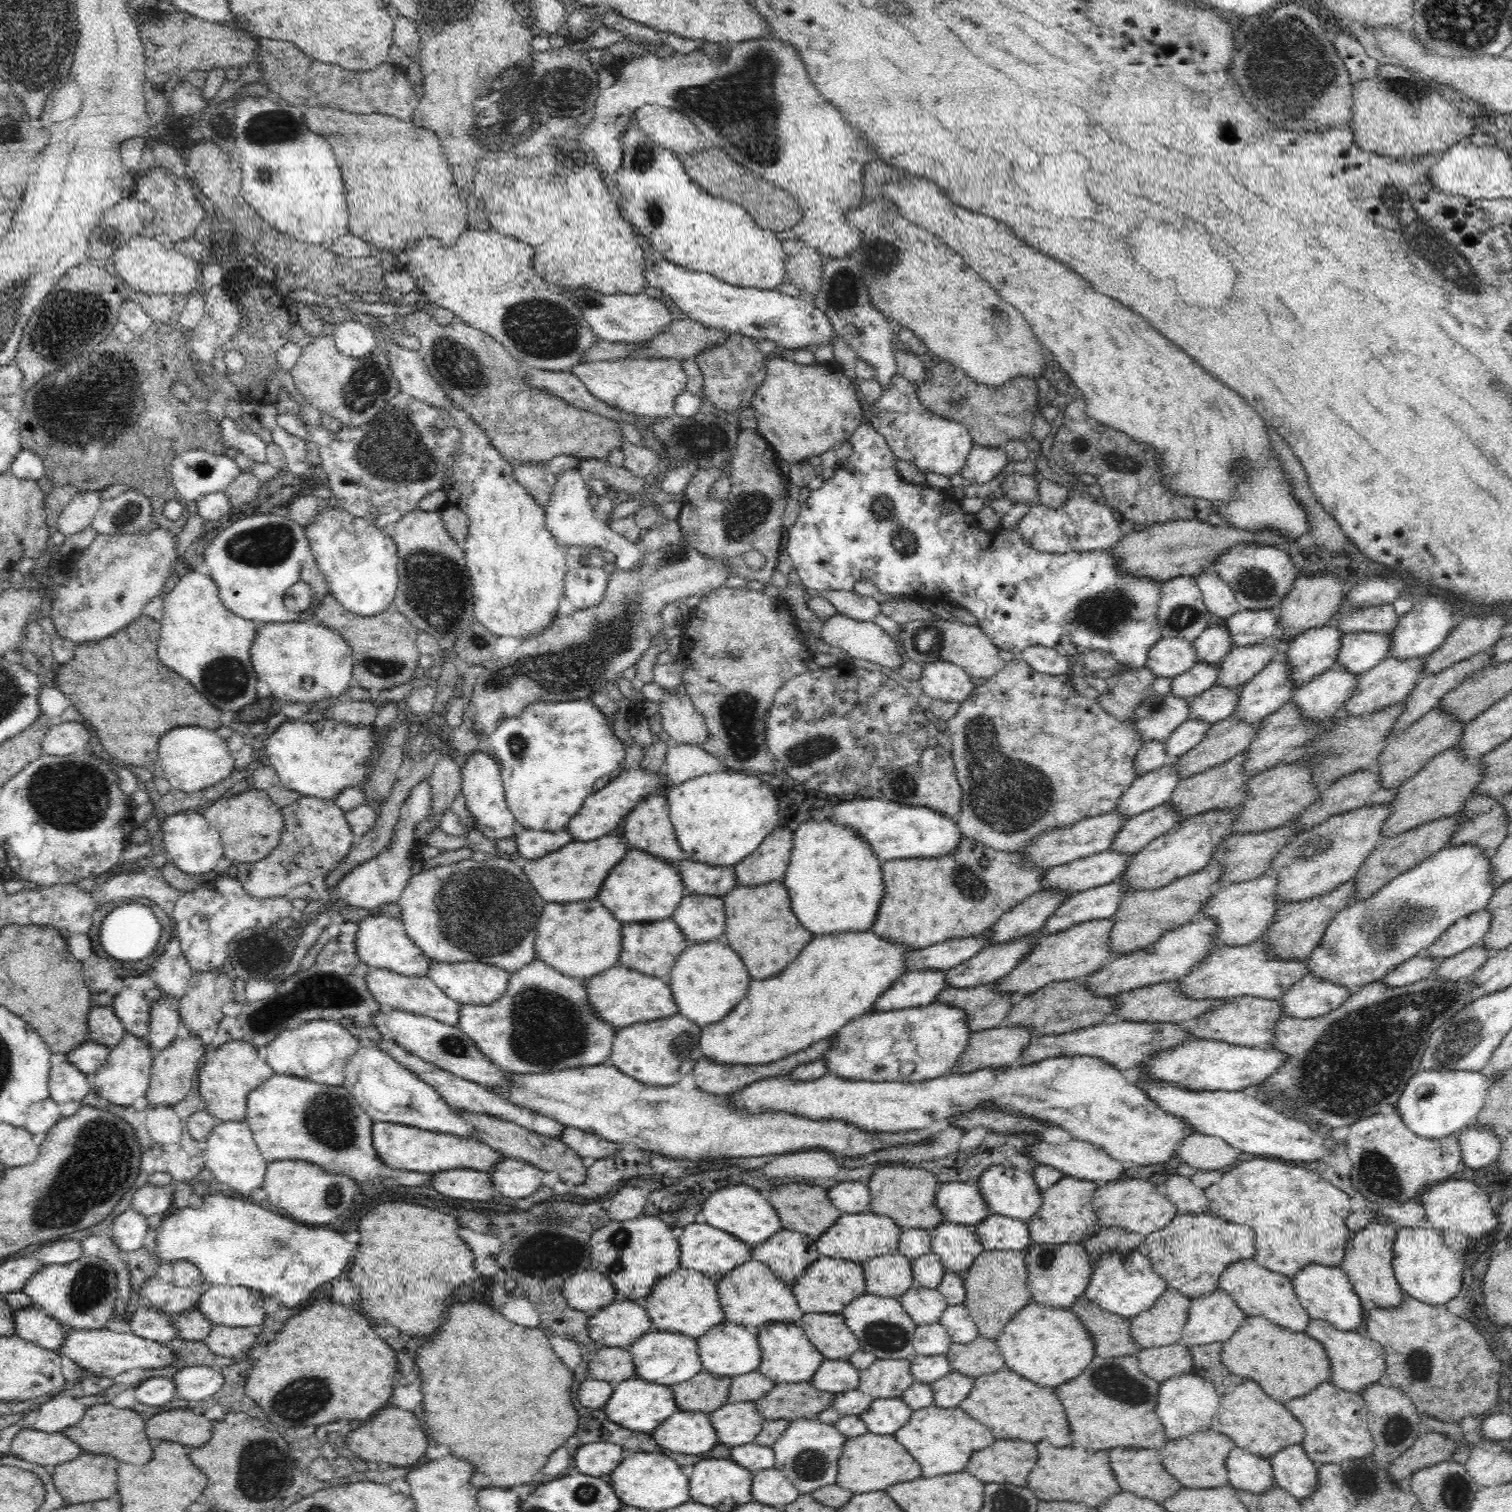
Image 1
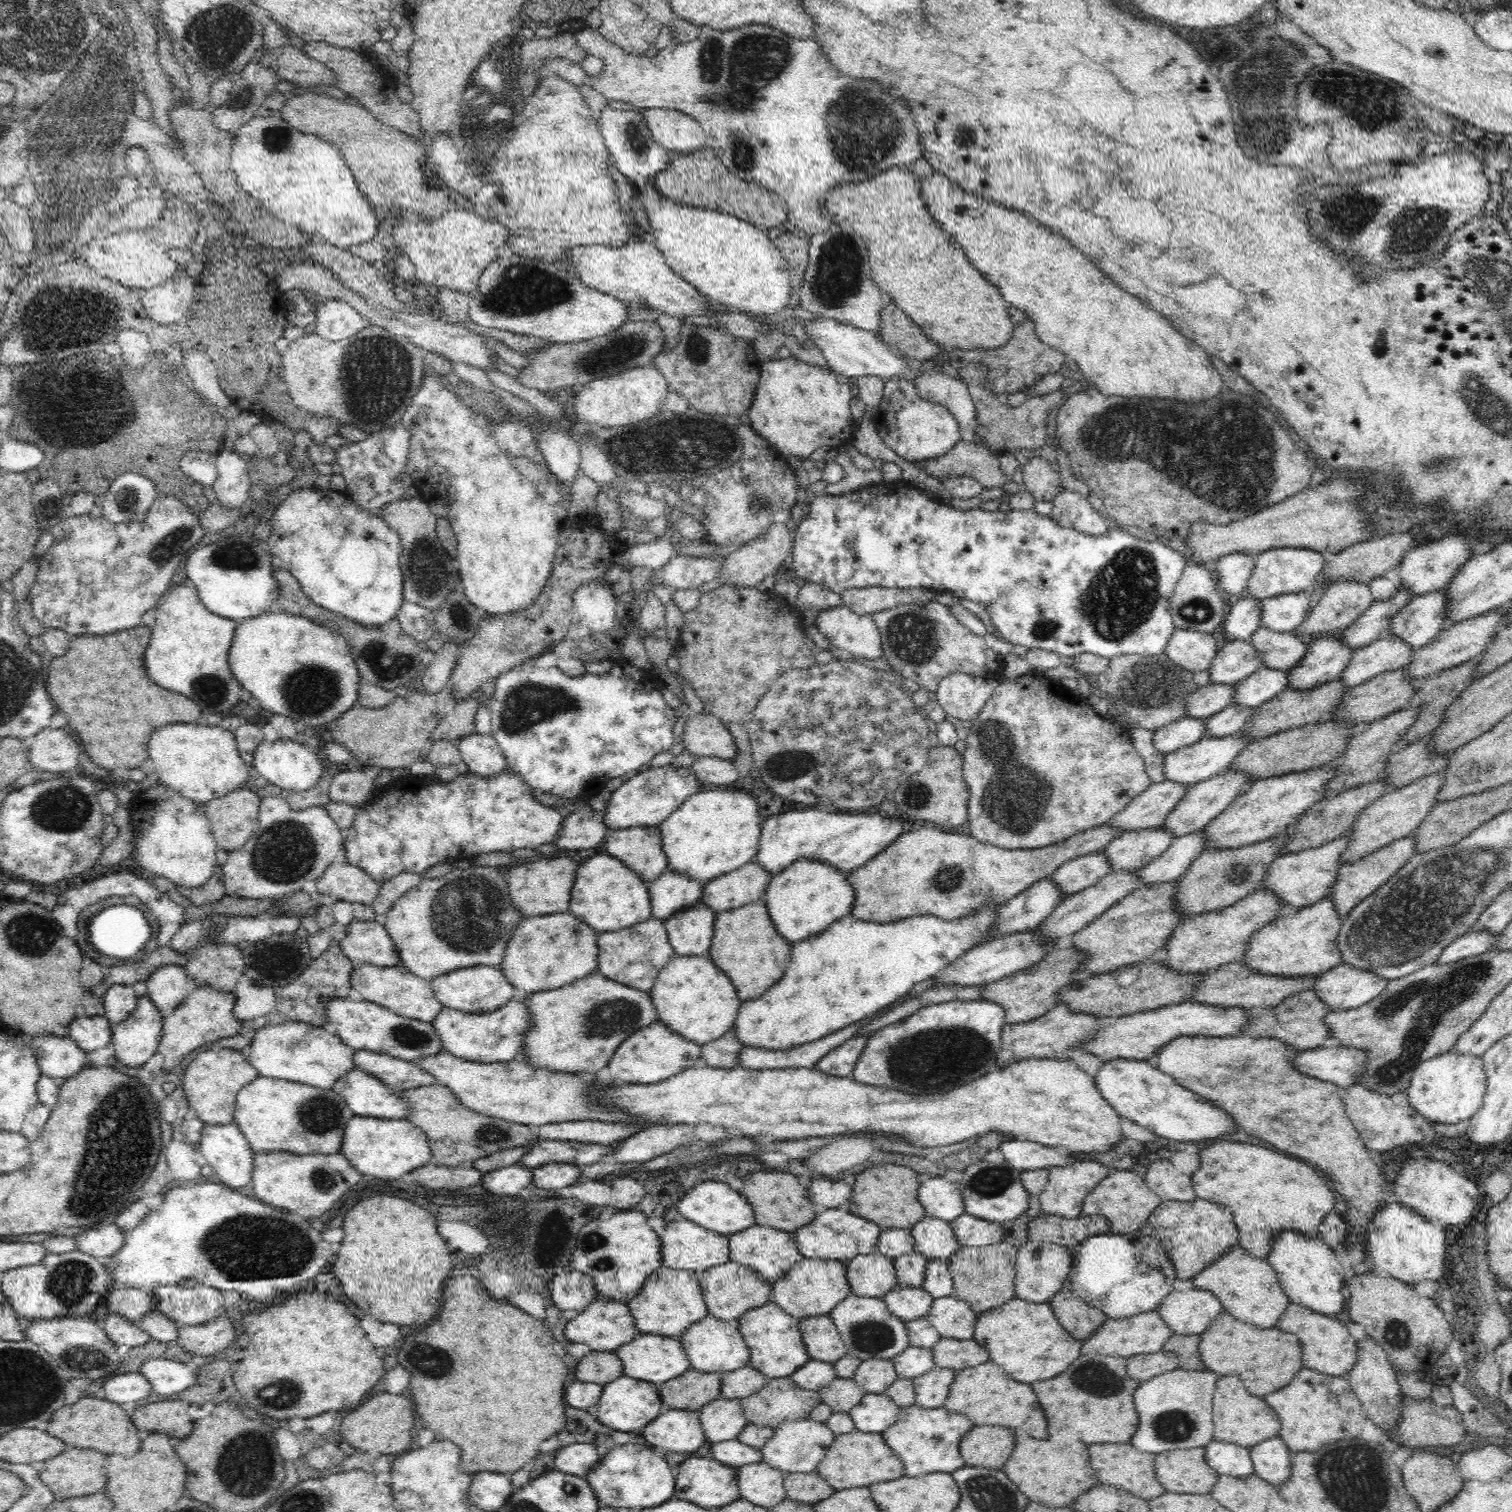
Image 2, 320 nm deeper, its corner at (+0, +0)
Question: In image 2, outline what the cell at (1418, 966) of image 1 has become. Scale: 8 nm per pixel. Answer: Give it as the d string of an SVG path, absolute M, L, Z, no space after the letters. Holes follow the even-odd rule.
M1472 928L1449 944L1441 952L1436 963L1450 964L1457 960L1478 956L1490 951L1496 940L1498 940L1498 935L1494 936L1488 931Z

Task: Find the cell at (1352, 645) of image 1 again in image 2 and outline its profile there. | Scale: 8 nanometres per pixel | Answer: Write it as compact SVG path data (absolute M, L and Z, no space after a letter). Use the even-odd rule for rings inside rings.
M1444 589L1416 596L1396 612L1390 622L1390 632L1415 650L1431 644L1448 624L1448 597Z

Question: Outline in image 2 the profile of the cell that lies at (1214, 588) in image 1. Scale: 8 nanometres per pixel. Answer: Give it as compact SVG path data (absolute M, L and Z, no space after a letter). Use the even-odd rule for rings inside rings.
M1246 553L1222 555L1211 566L1218 588L1224 596L1240 598L1247 591L1248 580L1254 572L1255 556Z

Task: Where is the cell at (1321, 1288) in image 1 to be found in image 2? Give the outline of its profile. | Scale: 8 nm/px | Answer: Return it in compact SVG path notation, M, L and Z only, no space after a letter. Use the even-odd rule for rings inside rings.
M1295 1230L1280 1231L1271 1245L1266 1259L1274 1267L1279 1283L1292 1303L1334 1318L1346 1308L1346 1298L1340 1293L1345 1286L1344 1271L1335 1249L1318 1237Z

